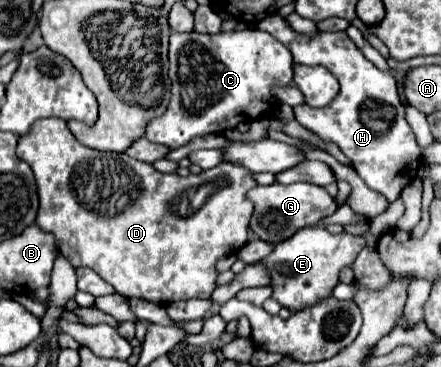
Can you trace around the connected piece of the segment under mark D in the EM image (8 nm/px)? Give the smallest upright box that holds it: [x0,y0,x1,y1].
[17,118,257,306]

